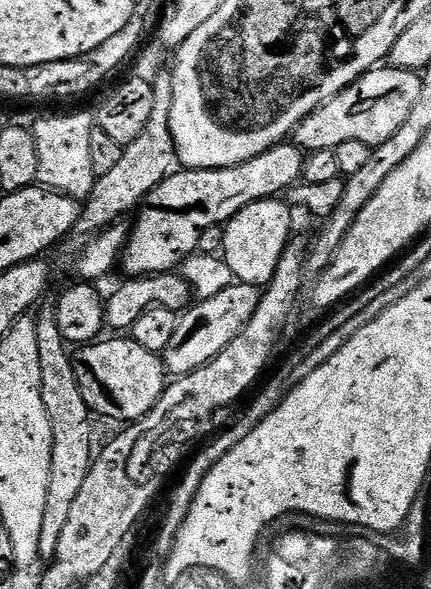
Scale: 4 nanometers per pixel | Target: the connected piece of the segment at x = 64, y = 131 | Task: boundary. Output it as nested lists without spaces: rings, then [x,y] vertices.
[[[79,112],[69,116],[43,118],[33,124],[32,132],[37,142],[38,178],[42,187],[61,191],[64,195],[83,200],[92,192],[97,179],[90,161],[89,142],[95,131],[95,118],[91,113]]]

